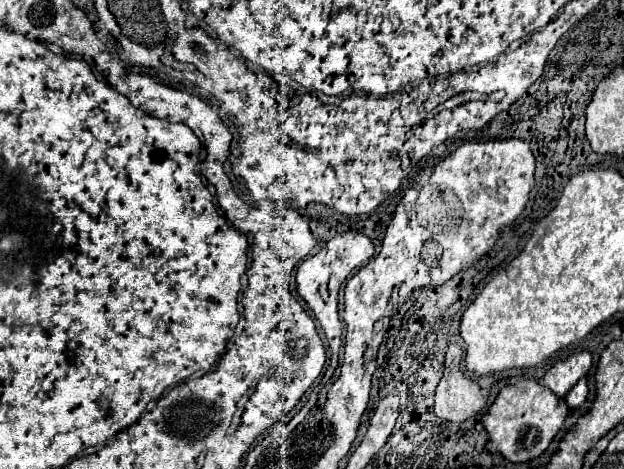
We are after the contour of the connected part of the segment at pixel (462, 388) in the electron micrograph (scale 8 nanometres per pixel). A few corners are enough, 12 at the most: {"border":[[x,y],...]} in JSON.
{"border":[[448,344],[434,414],[448,422],[486,408],[478,382],[460,372],[462,348]]}

